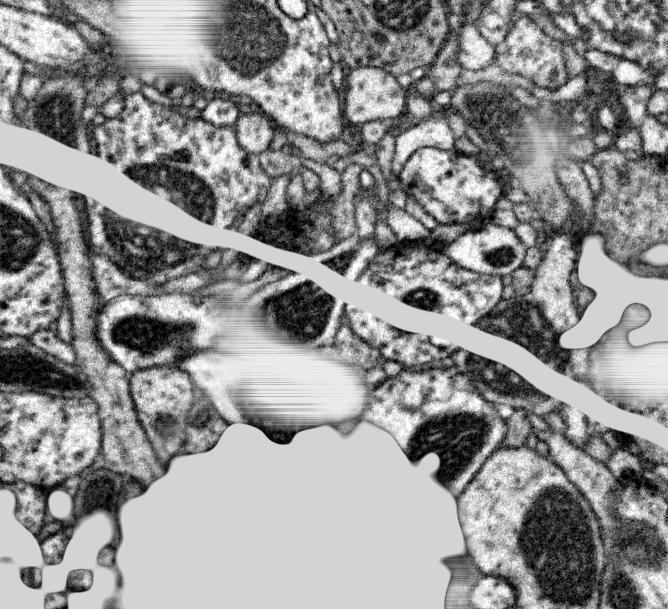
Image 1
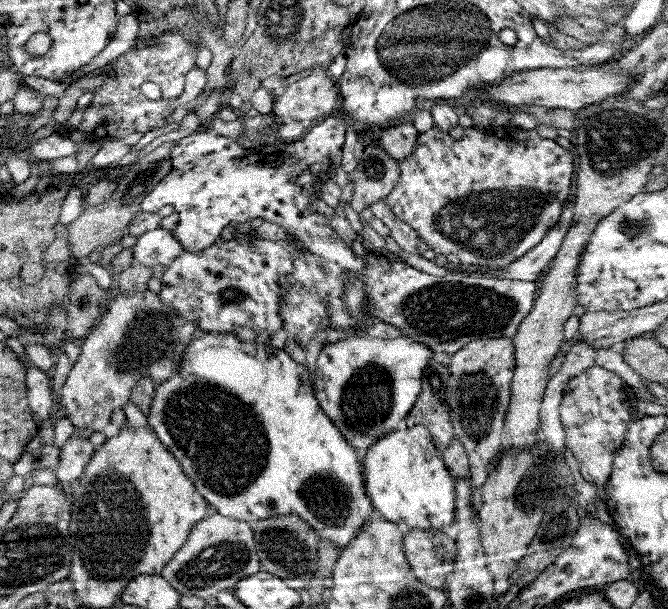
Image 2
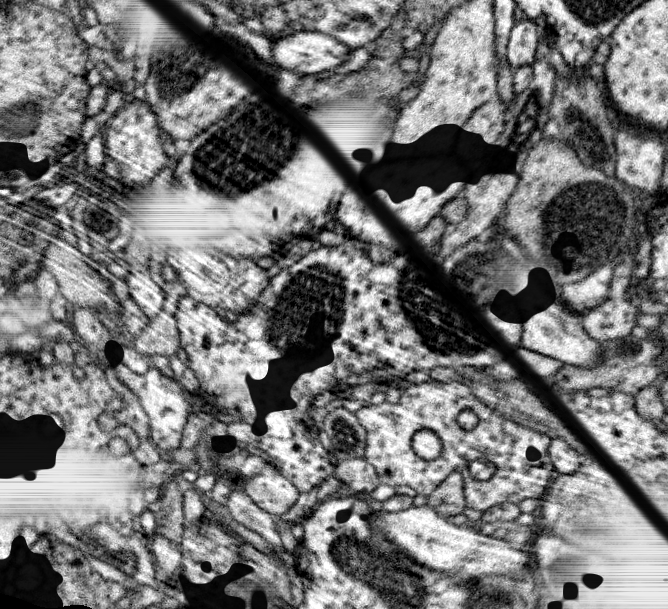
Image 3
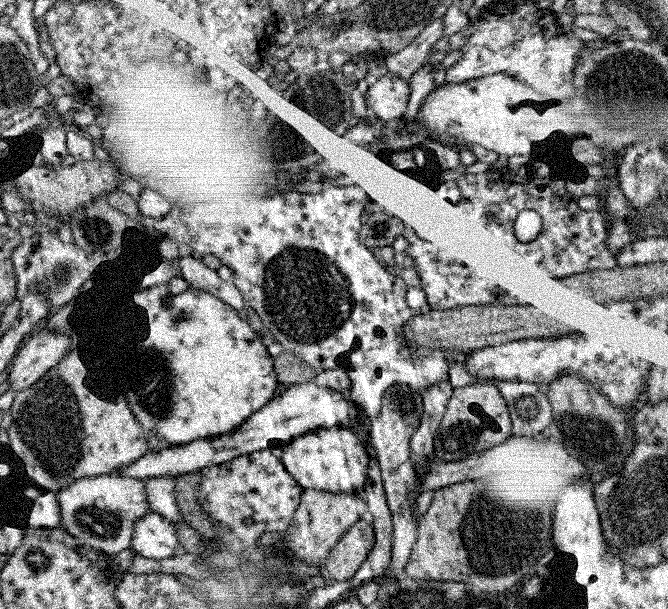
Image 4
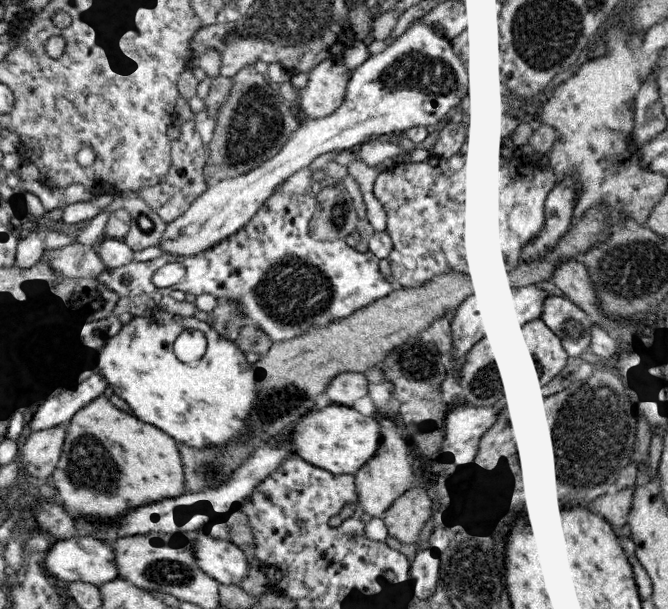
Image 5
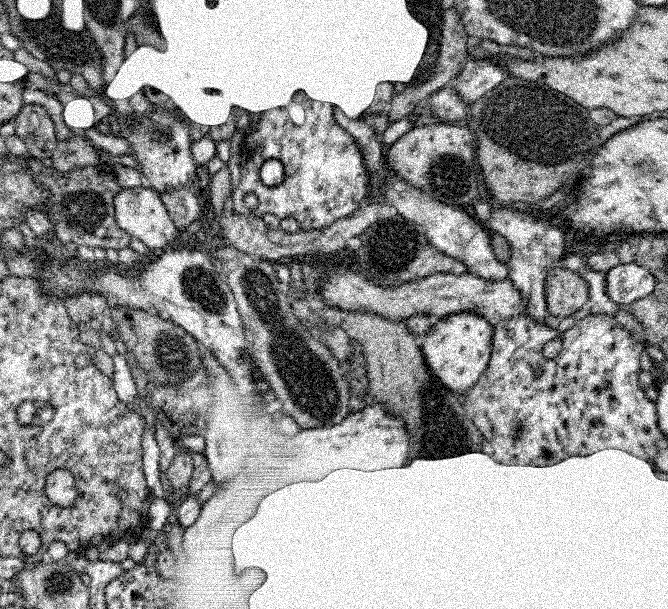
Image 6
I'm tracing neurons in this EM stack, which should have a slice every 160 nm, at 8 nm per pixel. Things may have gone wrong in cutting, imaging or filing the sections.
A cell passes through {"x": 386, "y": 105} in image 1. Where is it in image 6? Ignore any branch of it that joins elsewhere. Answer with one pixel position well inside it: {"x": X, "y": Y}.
{"x": 143, "y": 215}

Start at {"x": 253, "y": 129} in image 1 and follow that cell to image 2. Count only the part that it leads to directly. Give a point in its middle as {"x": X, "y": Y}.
{"x": 399, "y": 141}

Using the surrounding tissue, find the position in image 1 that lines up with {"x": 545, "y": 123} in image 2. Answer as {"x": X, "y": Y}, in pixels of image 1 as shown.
{"x": 126, "y": 95}

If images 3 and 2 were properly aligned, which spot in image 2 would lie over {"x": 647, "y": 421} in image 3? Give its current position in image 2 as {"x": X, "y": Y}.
{"x": 667, "y": 283}

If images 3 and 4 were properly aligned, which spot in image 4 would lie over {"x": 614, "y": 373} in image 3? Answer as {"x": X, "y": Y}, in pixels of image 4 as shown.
{"x": 606, "y": 436}

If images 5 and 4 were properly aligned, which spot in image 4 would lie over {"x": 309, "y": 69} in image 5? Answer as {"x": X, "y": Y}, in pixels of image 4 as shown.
{"x": 386, "y": 73}

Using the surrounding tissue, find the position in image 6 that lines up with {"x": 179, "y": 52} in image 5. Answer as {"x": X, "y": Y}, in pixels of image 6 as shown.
{"x": 62, "y": 341}

